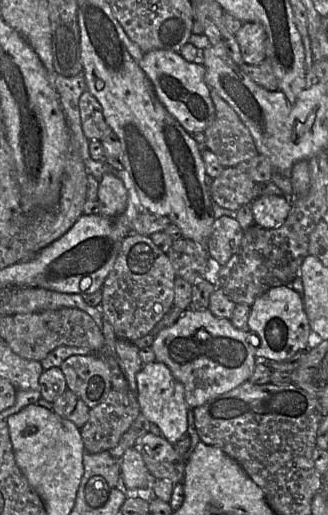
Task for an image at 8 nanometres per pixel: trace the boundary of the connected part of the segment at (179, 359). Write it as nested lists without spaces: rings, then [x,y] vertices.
[[[209,309],[184,311],[170,327],[162,329],[155,337],[151,348],[157,362],[166,364],[185,389],[185,400],[189,407],[199,407],[212,398],[226,393],[245,381],[249,381],[257,363],[255,348],[249,342],[250,331],[236,328],[227,318],[214,315]]]

